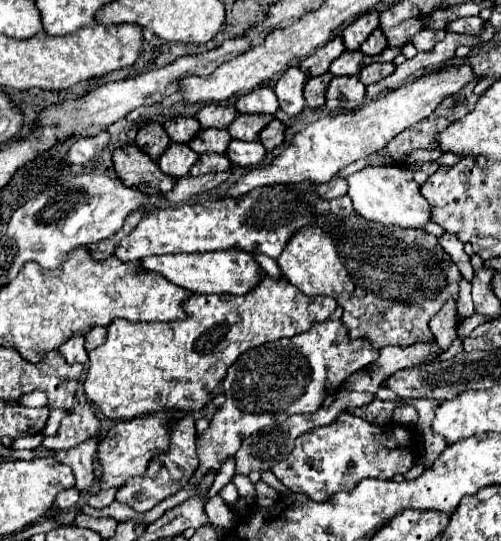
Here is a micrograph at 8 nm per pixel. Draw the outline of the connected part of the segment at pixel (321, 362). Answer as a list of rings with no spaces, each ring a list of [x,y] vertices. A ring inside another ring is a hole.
[[[322,321],[306,333],[284,337],[242,353],[224,379],[226,403],[210,421],[210,429],[198,437],[198,471],[190,479],[196,485],[210,469],[218,471],[220,461],[232,457],[240,443],[252,433],[278,425],[294,413],[314,413],[324,399],[356,371],[378,359],[378,351],[366,339],[352,341],[340,321]]]

